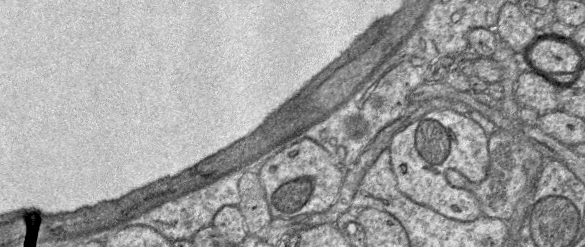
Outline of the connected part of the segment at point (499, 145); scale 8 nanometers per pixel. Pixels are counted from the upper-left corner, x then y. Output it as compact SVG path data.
M497 129L489 136L488 152L490 164L488 174L482 182L470 182L453 169L446 171L446 179L450 185L473 193L483 215L509 222L520 199L526 193L534 192L536 180L546 160L523 133L510 133L502 129Z

